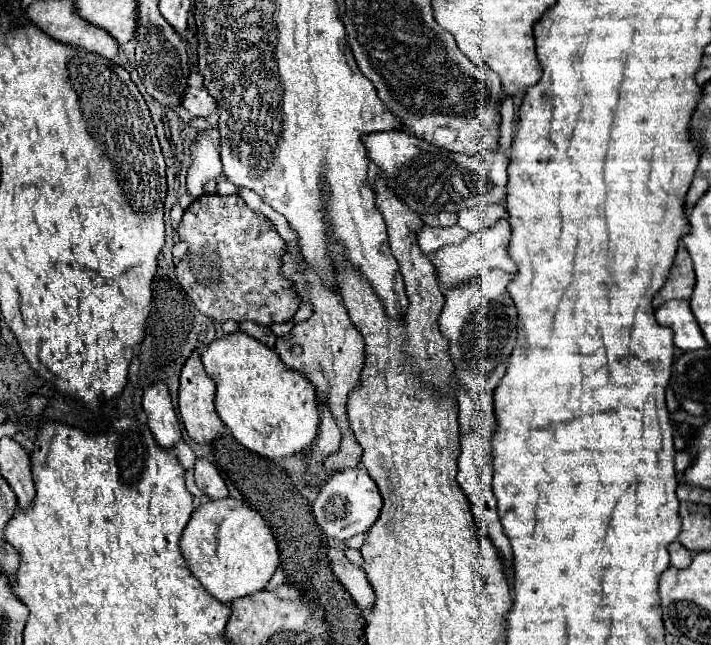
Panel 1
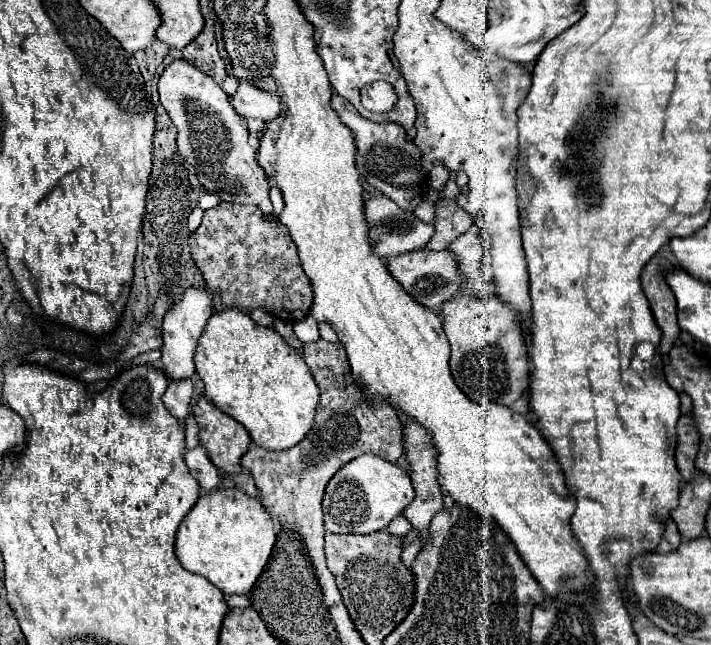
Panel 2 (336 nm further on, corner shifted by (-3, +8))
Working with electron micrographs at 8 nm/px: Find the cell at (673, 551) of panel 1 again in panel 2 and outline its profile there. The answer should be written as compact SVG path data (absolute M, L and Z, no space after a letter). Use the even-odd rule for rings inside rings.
M668 519L668 521L666 521L666 529L664 529L664 533L662 533L662 539L660 539L656 551L658 551L658 553L676 551L678 545L680 545L680 533L678 533L678 529L676 529L676 523L674 523L672 519Z

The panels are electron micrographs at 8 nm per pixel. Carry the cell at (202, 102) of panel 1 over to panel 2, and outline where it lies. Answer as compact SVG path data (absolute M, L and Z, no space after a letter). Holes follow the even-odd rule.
M242 81L236 95L230 97L230 105L244 119L274 119L280 113L280 101L268 91L260 91L250 83Z

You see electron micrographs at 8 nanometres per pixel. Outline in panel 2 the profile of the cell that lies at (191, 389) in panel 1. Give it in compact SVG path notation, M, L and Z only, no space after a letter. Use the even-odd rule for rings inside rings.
M200 397L192 407L192 415L200 427L200 443L208 449L212 463L226 473L240 471L240 457L246 453L250 435L224 411L212 405L206 397Z

